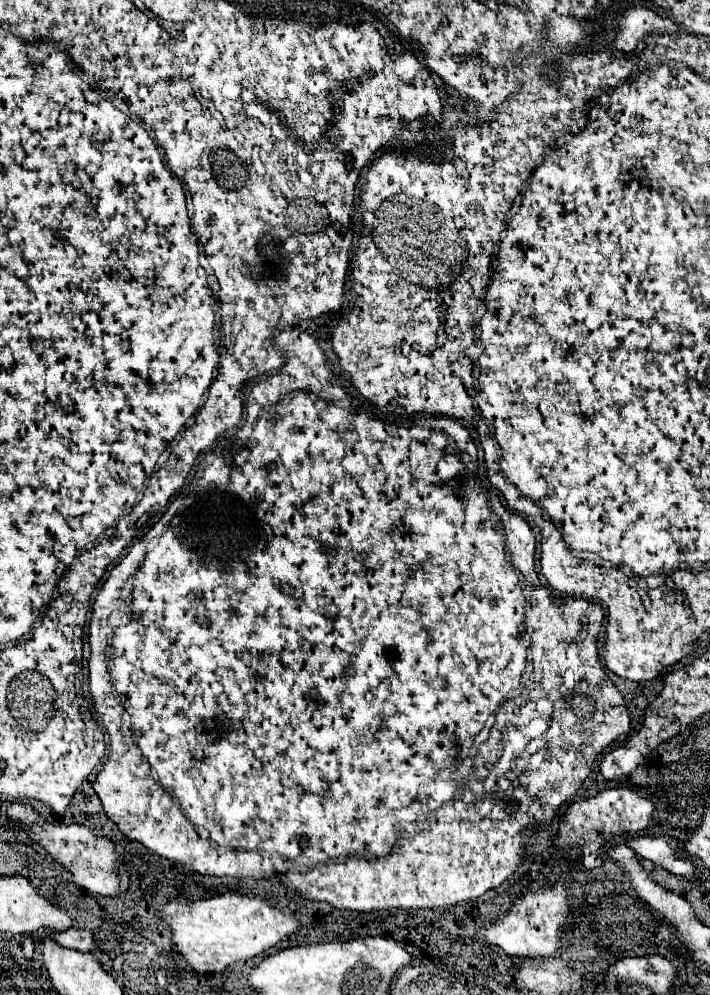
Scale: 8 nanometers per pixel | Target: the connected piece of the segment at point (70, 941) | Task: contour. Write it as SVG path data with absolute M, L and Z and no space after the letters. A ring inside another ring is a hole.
M73 928L73 930L53 933L51 938L55 938L61 946L75 948L79 952L91 952L95 948L95 938L93 938L93 934L89 930Z

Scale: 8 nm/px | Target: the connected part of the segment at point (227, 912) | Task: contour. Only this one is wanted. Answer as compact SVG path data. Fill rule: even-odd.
M225 892L191 904L169 902L159 914L173 930L177 952L183 954L197 972L225 970L237 960L259 956L299 928L299 922L275 908L269 898L241 892Z

